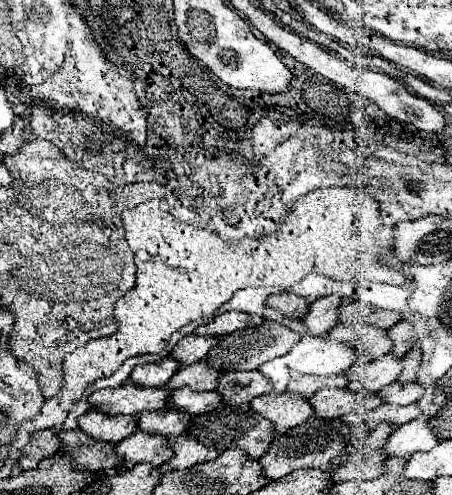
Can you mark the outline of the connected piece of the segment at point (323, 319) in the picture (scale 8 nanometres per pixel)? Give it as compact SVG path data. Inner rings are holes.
M328 295L320 297L310 305L308 315L304 317L304 323L308 325L308 331L312 335L326 335L332 327L338 325L338 309L340 309L342 297Z

